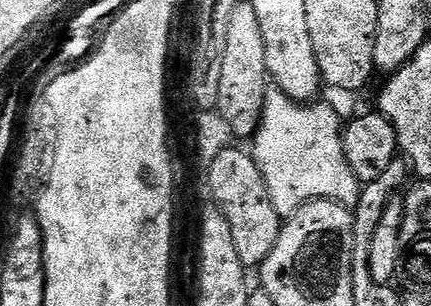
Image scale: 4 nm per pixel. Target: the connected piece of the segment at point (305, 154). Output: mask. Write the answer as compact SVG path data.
M277 89L266 92L262 122L258 124L258 129L252 136L252 154L264 177L264 185L268 185L272 205L276 205L276 213L284 221L296 214L305 203L314 199L333 199L334 202L343 203L351 209L358 204L360 184L348 165L342 144L344 119L341 119L328 104L322 102L290 99Z

